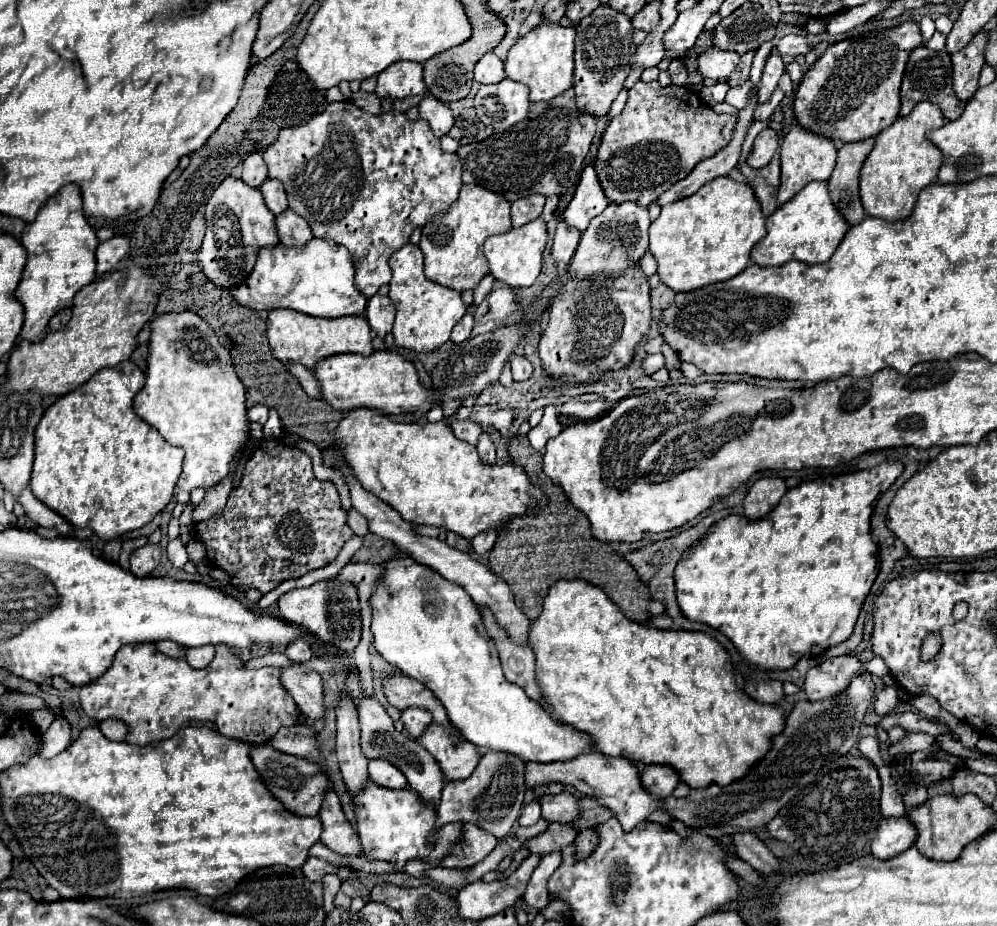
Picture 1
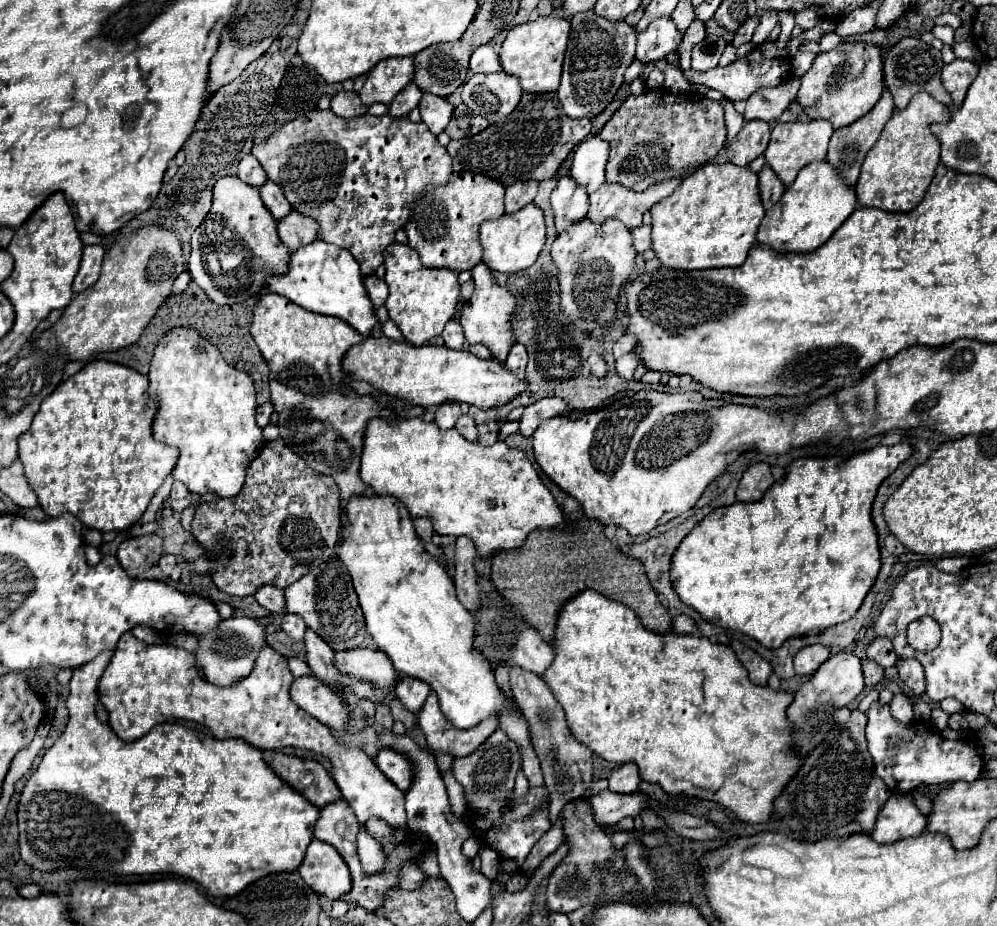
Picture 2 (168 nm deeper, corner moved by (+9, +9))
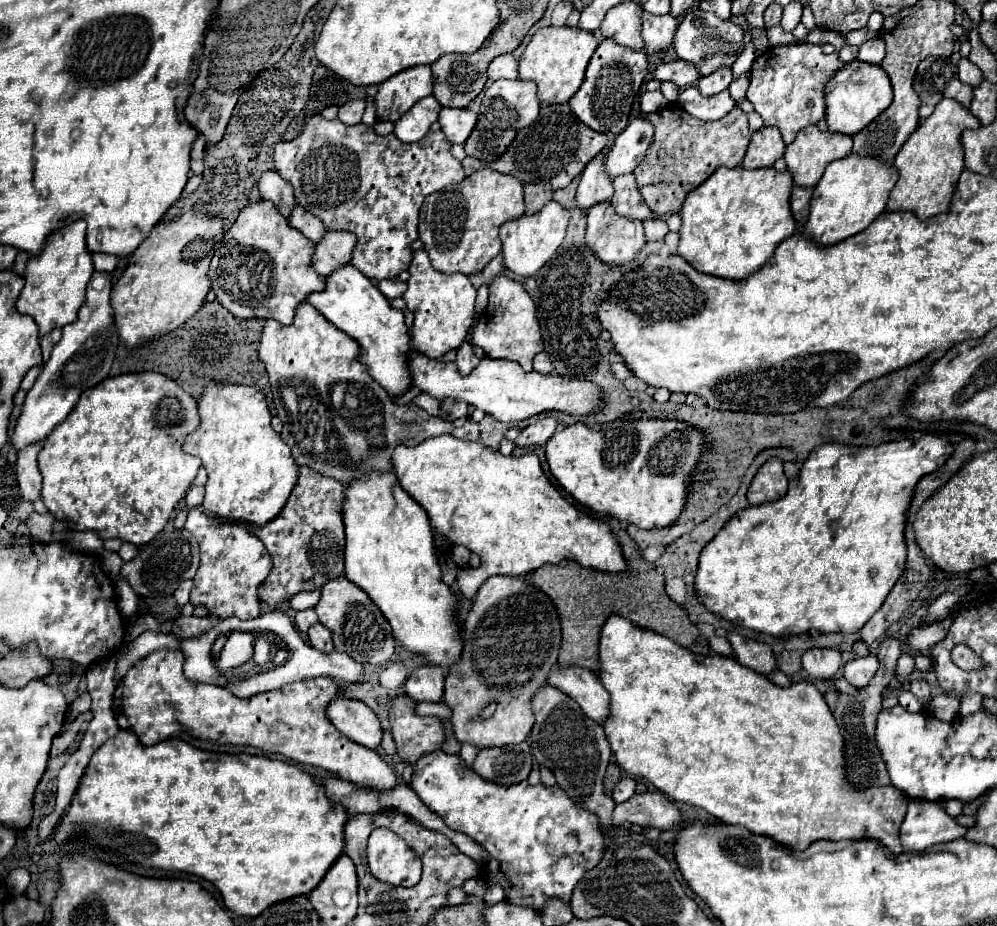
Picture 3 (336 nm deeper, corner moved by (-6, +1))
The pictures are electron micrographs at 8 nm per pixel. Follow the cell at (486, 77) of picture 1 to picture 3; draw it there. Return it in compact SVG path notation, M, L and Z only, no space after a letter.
M510 53L500 55L500 57L492 59L492 63L488 65L488 77L492 81L496 81L496 79L518 79L518 63L514 61L514 57Z

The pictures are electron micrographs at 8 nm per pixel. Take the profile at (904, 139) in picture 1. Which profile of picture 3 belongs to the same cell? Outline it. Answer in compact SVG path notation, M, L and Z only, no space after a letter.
M942 99L934 113L920 121L916 131L908 137L902 151L894 157L892 167L898 173L898 181L890 191L886 211L912 211L918 219L944 213L950 205L954 185L964 169L964 151L960 145L960 133L964 129L976 129L980 121L970 115L968 109L960 107L954 99Z

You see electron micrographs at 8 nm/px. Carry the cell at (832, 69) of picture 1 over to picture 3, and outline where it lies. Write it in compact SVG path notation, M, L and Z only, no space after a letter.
M850 61L846 63L828 83L824 85L824 103L826 103L826 123L828 131L838 131L844 135L856 135L868 123L872 123L882 111L892 103L892 87L886 71L880 65Z

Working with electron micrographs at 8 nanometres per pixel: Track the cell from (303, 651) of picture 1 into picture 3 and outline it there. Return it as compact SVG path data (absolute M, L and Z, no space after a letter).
M304 609L304 611L298 611L298 613L296 613L294 621L296 621L298 631L306 635L306 633L308 633L308 627L312 627L312 623L316 623L318 617L316 617L314 609Z

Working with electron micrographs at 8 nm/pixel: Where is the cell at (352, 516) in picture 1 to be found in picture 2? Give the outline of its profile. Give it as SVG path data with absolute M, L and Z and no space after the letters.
M263 293L255 311L253 321L249 329L251 337L255 339L261 355L265 357L269 365L269 391L271 391L271 403L279 415L277 427L279 427L279 439L309 467L313 467L319 473L325 473L335 479L341 491L341 509L349 501L351 495L365 493L367 485L359 477L359 465L361 465L361 451L363 451L363 437L367 423L375 417L381 417L385 421L397 421L395 411L389 407L381 407L379 403L371 403L371 399L365 399L363 395L355 393L345 381L349 375L343 373L341 361L345 353L363 341L363 337L353 331L345 321L337 317L323 317L317 313L309 313L307 309L293 305L287 297L281 297L277 293Z

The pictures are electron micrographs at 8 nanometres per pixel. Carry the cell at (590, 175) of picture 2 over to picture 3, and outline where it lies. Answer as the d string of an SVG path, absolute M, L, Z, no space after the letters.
M636 117L616 137L614 145L608 149L608 155L604 159L604 169L610 181L634 171L634 167L644 159L648 145L652 143L652 133L654 133L652 125Z

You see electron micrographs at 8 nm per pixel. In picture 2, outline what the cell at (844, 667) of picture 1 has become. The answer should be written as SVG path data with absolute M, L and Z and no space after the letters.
M809 645L809 647L803 647L793 663L795 663L795 673L799 675L813 675L821 663L825 663L829 659L829 649L823 647L823 645Z

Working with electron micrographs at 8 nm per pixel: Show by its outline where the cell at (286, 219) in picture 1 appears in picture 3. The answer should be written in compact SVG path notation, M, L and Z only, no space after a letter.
M326 231L324 239L314 245L312 267L318 275L328 275L352 257L356 237L348 231Z

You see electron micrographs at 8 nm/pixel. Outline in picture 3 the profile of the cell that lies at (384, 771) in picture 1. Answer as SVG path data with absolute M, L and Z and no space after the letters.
M434 751L422 755L414 763L410 787L426 803L428 809L446 819L444 823L450 829L470 835L490 853L490 861L484 867L484 877L488 883L500 883L510 903L542 909L548 897L560 897L562 901L570 901L574 885L588 869L592 869L602 859L604 839L596 815L578 809L558 785L546 787L538 783L532 787L528 783L518 783L512 787L502 787L480 779L480 775L476 775L472 769L464 767L458 755Z

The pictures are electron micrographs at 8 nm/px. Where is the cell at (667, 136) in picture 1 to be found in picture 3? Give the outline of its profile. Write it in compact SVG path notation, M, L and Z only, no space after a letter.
M676 103L656 113L644 113L644 119L654 125L654 137L648 147L648 155L636 167L634 177L640 191L664 183L662 215L678 213L686 195L704 183L718 167L738 167L750 143L748 117L738 105L718 121L700 121Z

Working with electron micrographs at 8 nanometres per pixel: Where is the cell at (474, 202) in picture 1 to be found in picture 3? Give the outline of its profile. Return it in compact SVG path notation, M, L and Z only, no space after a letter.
M480 169L466 177L462 183L450 185L426 197L420 209L420 241L424 243L424 251L430 255L432 267L436 271L460 271L464 275L472 275L482 271L500 253L500 225L522 215L524 199L518 179L492 169Z

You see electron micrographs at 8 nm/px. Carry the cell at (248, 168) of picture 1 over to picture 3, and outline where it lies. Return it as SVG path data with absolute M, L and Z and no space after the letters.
M264 171L264 175L258 181L258 189L260 189L260 197L272 201L284 217L290 215L294 207L292 185L284 181L276 171Z

